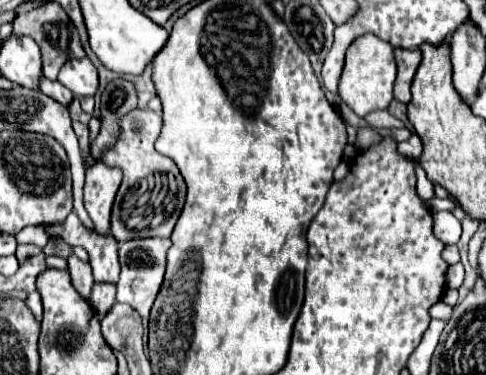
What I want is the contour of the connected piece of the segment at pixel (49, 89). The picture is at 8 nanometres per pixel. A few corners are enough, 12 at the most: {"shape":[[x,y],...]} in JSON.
{"shape":[[42,78],[40,90],[56,102],[70,106],[74,100],[68,88]]}

